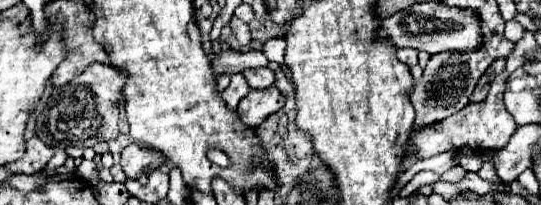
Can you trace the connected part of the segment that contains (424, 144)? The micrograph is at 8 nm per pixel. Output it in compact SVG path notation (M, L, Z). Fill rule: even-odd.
M501 72L495 76L495 80L491 82L491 90L487 94L487 98L483 102L473 102L467 104L461 112L445 118L443 122L425 126L421 130L415 130L411 134L409 140L409 150L415 150L421 158L431 158L435 154L441 154L445 150L451 148L463 148L469 146L471 150L495 150L495 148L503 148L509 138L513 136L513 132L517 130L517 124L513 120L513 116L507 112L505 104L503 104L503 90L505 90L505 82L507 82L507 72Z

